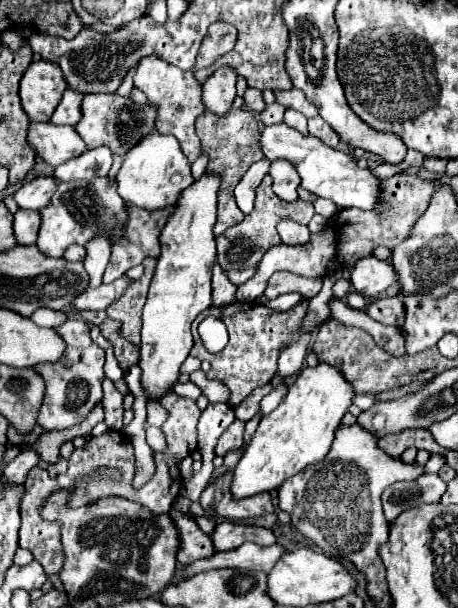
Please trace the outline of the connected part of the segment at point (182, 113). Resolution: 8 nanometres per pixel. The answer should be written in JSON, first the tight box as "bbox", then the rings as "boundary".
{"bbox":[134,57,206,163],"boundary":[[[144,57],[138,65],[136,75],[134,75],[134,85],[146,93],[148,101],[158,105],[156,129],[162,135],[176,137],[184,155],[188,157],[188,161],[194,163],[194,159],[200,155],[200,139],[198,139],[196,129],[194,129],[194,121],[196,121],[194,117],[202,115],[206,111],[204,101],[202,101],[202,85],[196,81],[194,73],[172,67],[160,57]]]}

